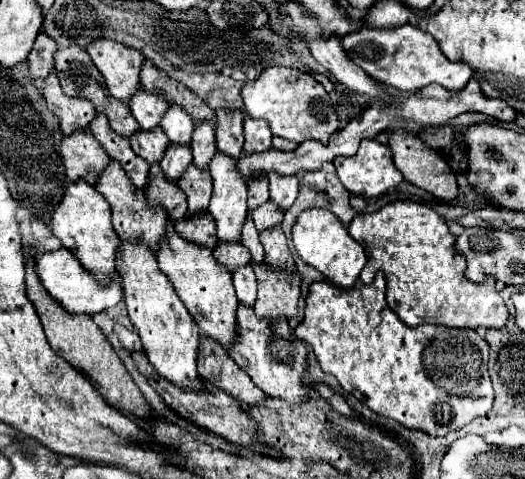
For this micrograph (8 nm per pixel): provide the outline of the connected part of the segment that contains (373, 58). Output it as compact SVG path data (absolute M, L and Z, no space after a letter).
M401 25L397 29L369 29L363 27L343 37L343 47L347 55L375 81L391 85L401 91L417 91L429 83L443 85L445 89L459 91L471 77L469 65L463 61L449 61L441 51L437 41L425 31L419 31L411 25Z

